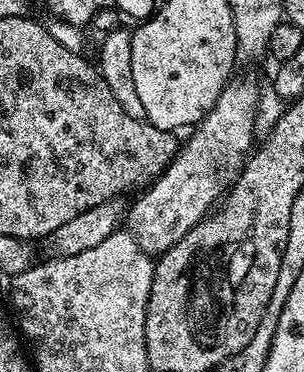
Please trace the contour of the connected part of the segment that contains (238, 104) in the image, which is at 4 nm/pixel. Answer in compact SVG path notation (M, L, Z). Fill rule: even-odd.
M231 79L220 98L216 98L216 106L212 106L207 116L189 133L190 141L179 147L177 156L145 189L147 192L135 204L129 205L124 217L125 227L145 252L161 254L176 246L176 242L208 215L238 179L238 173L256 144L254 132L260 95L256 81L238 79Z

